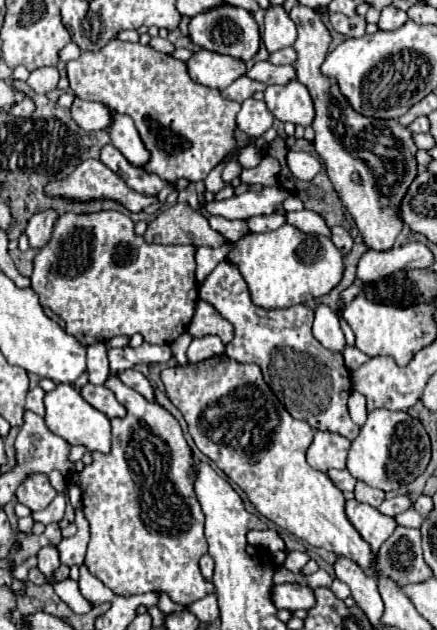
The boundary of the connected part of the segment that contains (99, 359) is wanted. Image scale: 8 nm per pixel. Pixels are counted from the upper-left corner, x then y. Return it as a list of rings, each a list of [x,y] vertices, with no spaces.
[[[93,343],[87,347],[88,382],[93,385],[104,385],[109,377],[109,361],[105,343]]]

